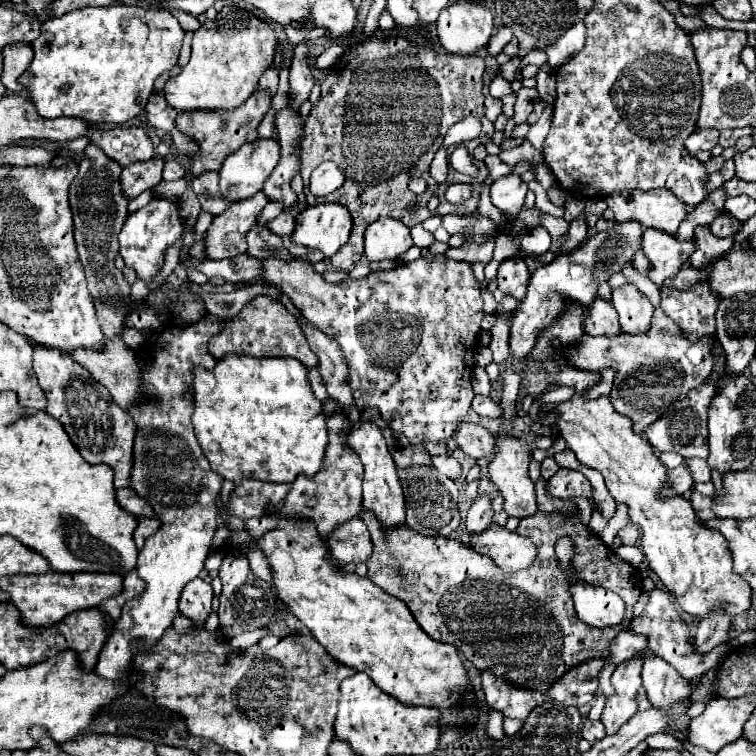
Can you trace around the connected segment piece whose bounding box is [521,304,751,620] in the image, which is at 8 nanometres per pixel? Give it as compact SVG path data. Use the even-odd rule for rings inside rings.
M571 304L571 308L567 308L561 318L557 318L557 322L539 336L537 346L529 354L535 364L523 368L525 378L521 382L521 392L525 396L543 394L549 384L575 388L575 396L559 404L557 412L561 412L561 416L553 426L559 428L561 436L567 440L569 448L575 452L581 464L595 468L605 476L605 484L615 502L625 502L629 506L629 518L641 528L641 546L651 570L675 596L683 612L697 620L705 618L717 604L729 616L743 614L751 606L751 588L745 584L745 580L741 580L741 576L733 572L733 558L729 556L729 544L725 544L725 538L719 536L717 530L703 528L695 518L691 504L681 496L665 500L657 498L661 486L667 484L667 468L655 456L653 446L649 446L643 436L633 434L631 420L623 414L617 414L607 396L599 400L583 400L581 392L593 386L599 374L573 368L555 348L549 346L551 338L561 338L561 342L577 340L583 334L583 318L585 310L579 304ZM547 356L559 364L561 374L549 376L541 366L537 366Z

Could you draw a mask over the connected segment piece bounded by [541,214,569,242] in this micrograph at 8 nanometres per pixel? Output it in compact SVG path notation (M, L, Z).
M545 214L541 222L545 222L543 226L545 226L545 230L551 234L551 240L553 240L553 242L555 242L555 240L561 240L561 238L567 234L567 230L569 230L569 224L565 222L565 218L555 218L555 216Z

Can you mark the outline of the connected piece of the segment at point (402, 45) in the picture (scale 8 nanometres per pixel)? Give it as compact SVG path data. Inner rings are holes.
M369 38L363 40L361 44L347 44L347 50L343 52L343 56L337 60L337 64L329 70L329 76L323 80L321 90L323 96L321 100L311 108L311 114L305 122L305 136L303 136L303 144L301 144L301 176L305 182L305 196L307 196L307 204L317 204L323 200L333 200L339 202L343 206L349 208L351 218L353 218L353 230L351 230L351 238L345 244L345 248L341 248L333 258L331 264L335 270L351 270L363 256L363 232L367 228L367 224L379 220L381 216L395 216L395 212L403 212L405 214L405 206L411 200L417 200L419 204L419 216L423 222L427 216L431 216L431 212L427 210L427 200L437 194L441 200L441 214L471 214L477 208L477 200L479 200L479 192L481 192L481 182L487 178L487 168L479 168L479 174L467 176L467 174L459 174L457 170L449 168L449 176L443 184L435 182L429 174L429 164L433 160L433 156L437 154L437 150L443 146L443 138L445 132L449 130L449 126L453 126L455 122L467 118L467 116L475 116L481 120L483 130L479 134L477 140L471 142L463 142L465 148L473 150L475 146L481 144L481 138L491 138L495 126L491 120L485 118L483 114L483 75L485 72L485 61L482 57L476 55L460 56L431 50L425 48L423 44L411 42L407 38L389 38L389 40L377 40L377 38ZM325 160L333 160L341 172L345 174L345 184L343 188L339 188L335 194L329 194L325 198L315 198L309 192L309 174L313 172L313 168L319 166L319 162ZM411 178L423 178L427 182L427 190L425 194L415 196L407 186L411 182ZM455 182L465 182L471 184L473 196L469 198L469 202L465 204L449 204L445 200L445 190L455 184Z

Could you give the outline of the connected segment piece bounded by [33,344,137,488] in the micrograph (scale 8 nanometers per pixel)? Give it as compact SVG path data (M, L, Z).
M35 344L33 368L39 378L39 386L47 392L47 414L59 420L69 434L79 454L89 464L109 464L115 470L115 486L129 488L129 476L133 470L133 440L137 426L133 418L121 410L107 394L103 384L97 384L81 364L69 360L59 348L45 348Z

